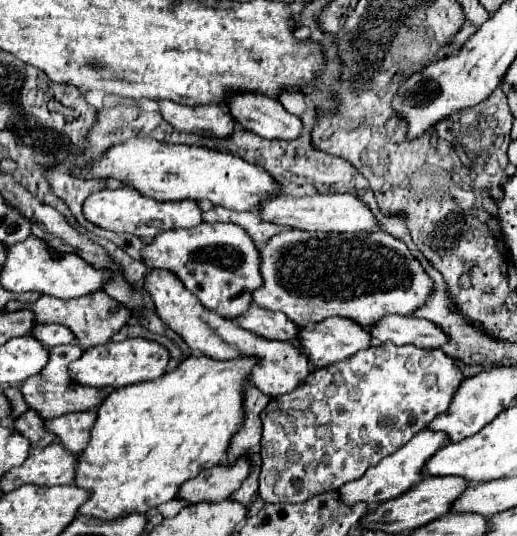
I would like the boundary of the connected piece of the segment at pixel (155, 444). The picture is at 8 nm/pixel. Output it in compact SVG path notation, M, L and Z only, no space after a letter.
M188 356L178 368L158 380L112 390L98 406L98 418L90 430L88 446L78 454L74 484L90 492L90 500L78 508L78 514L98 520L114 520L134 512L146 514L150 508L176 498L178 488L186 480L220 464L230 446L230 438L242 426L242 390L248 386L248 374L254 364L254 358L220 362L208 356Z

